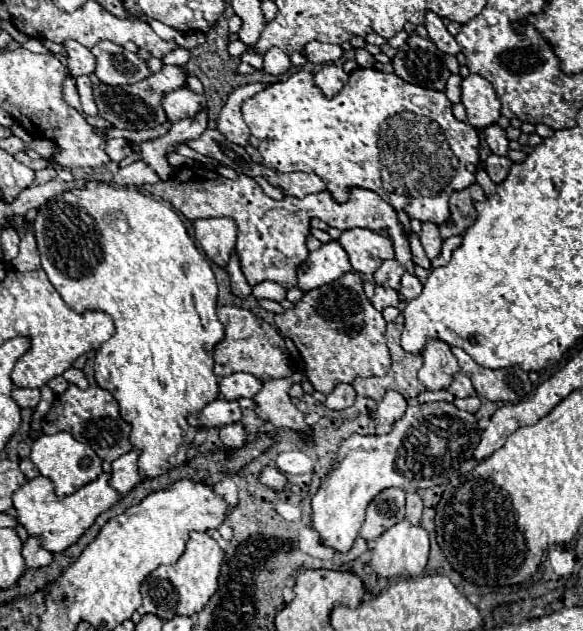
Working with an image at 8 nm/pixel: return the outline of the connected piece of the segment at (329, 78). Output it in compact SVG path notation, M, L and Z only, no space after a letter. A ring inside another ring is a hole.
M323 65L315 75L313 75L313 83L315 87L319 87L323 91L323 95L327 99L335 97L343 85L347 83L347 73L339 67L339 65Z

